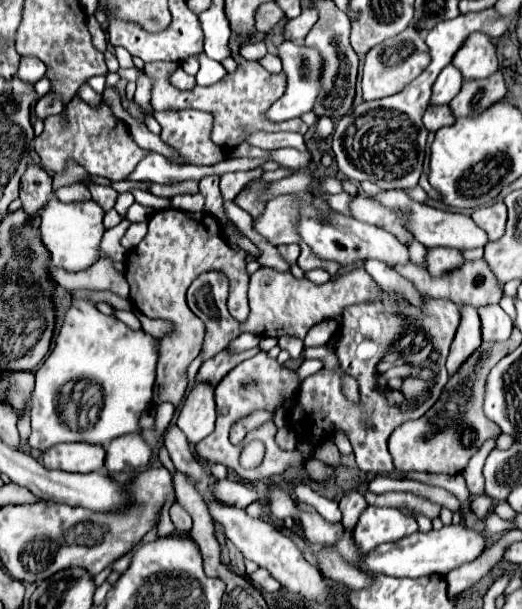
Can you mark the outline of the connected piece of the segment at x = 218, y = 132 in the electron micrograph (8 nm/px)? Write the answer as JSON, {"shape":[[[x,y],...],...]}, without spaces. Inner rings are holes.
{"shape":[[[238,52],[230,54],[238,68],[232,74],[226,74],[220,82],[212,86],[196,86],[194,90],[176,90],[168,82],[168,74],[154,76],[154,86],[156,94],[166,94],[166,98],[182,98],[182,102],[188,102],[190,108],[198,108],[204,112],[210,112],[214,116],[214,128],[212,128],[212,142],[220,146],[222,150],[230,152],[236,148],[236,140],[248,138],[252,132],[278,132],[278,130],[292,130],[292,132],[302,132],[306,134],[308,126],[300,118],[284,120],[284,122],[268,122],[266,110],[284,94],[286,88],[286,76],[284,74],[268,74],[258,62],[248,62],[244,60]],[[170,94],[170,96],[168,96]]]}

